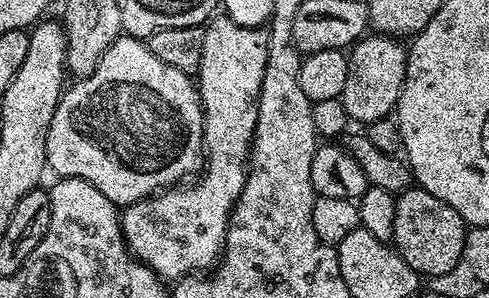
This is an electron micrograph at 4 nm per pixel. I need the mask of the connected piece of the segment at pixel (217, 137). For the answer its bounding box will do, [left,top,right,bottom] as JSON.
[122,18,267,282]

